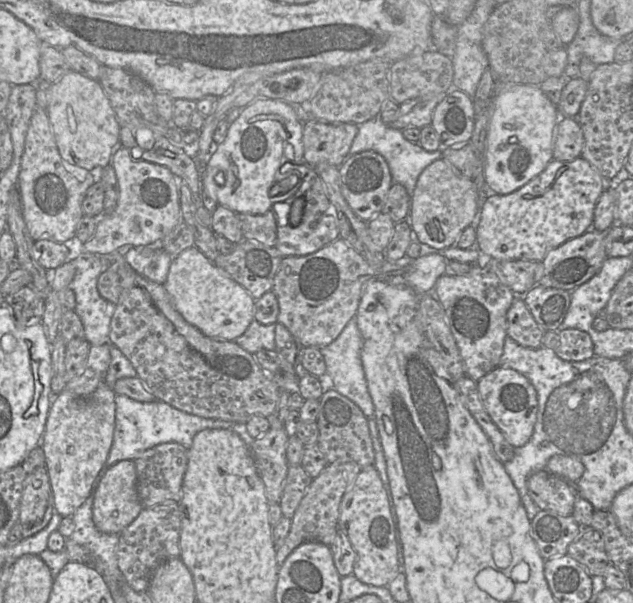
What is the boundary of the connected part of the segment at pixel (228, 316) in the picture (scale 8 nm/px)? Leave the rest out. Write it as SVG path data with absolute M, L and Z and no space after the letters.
M195 246L172 258L163 286L182 317L209 338L234 341L254 319L256 300Z

